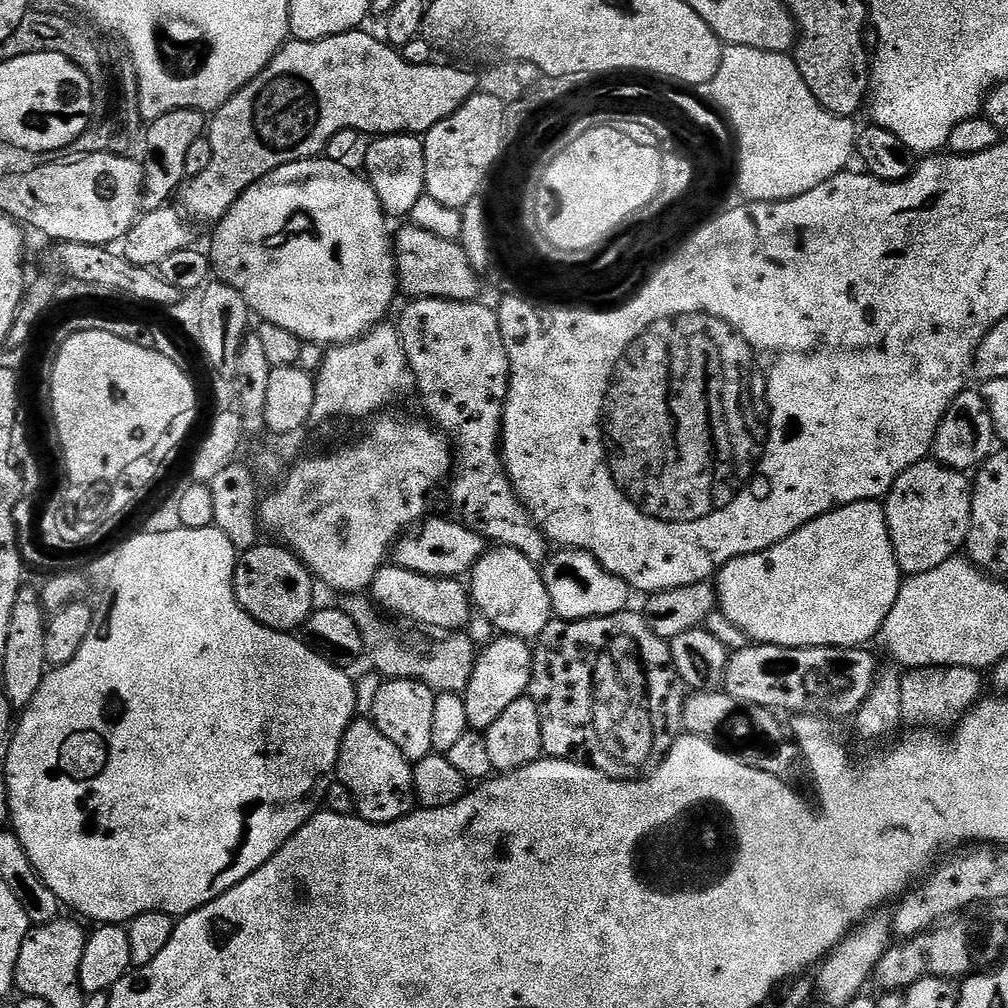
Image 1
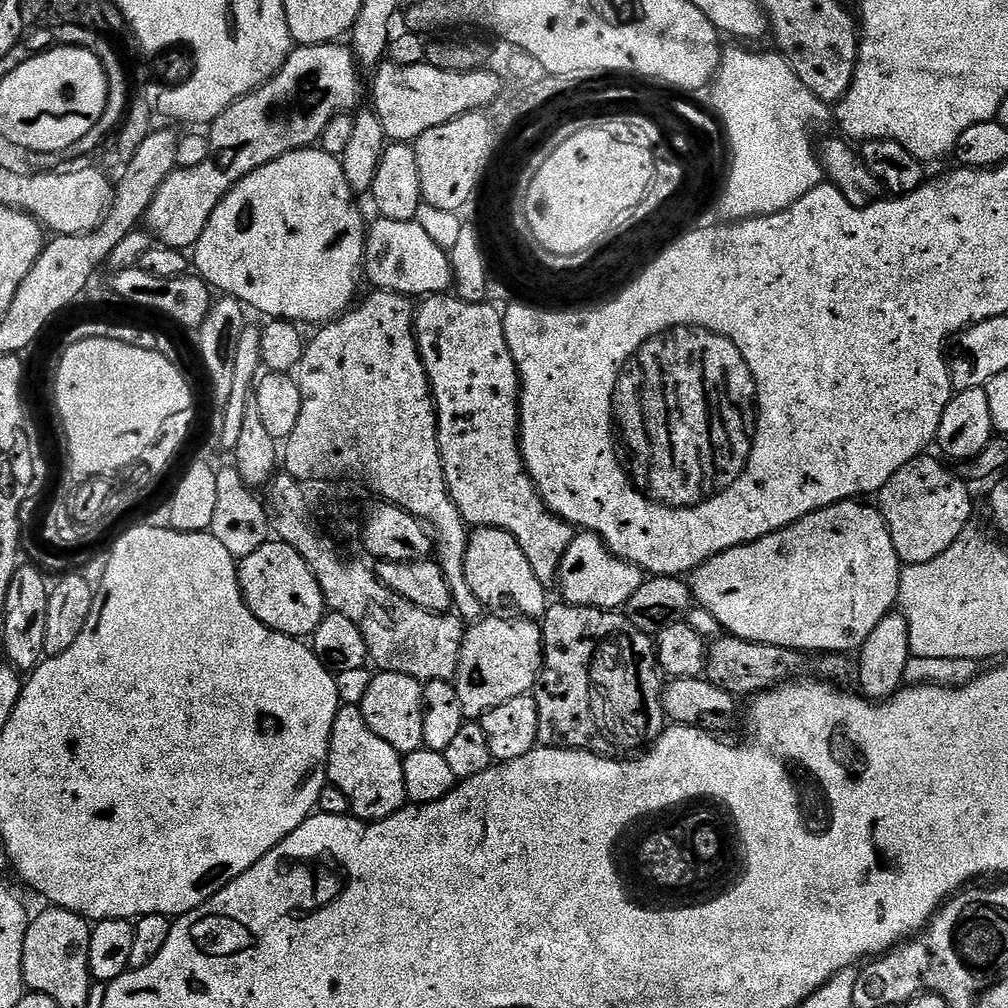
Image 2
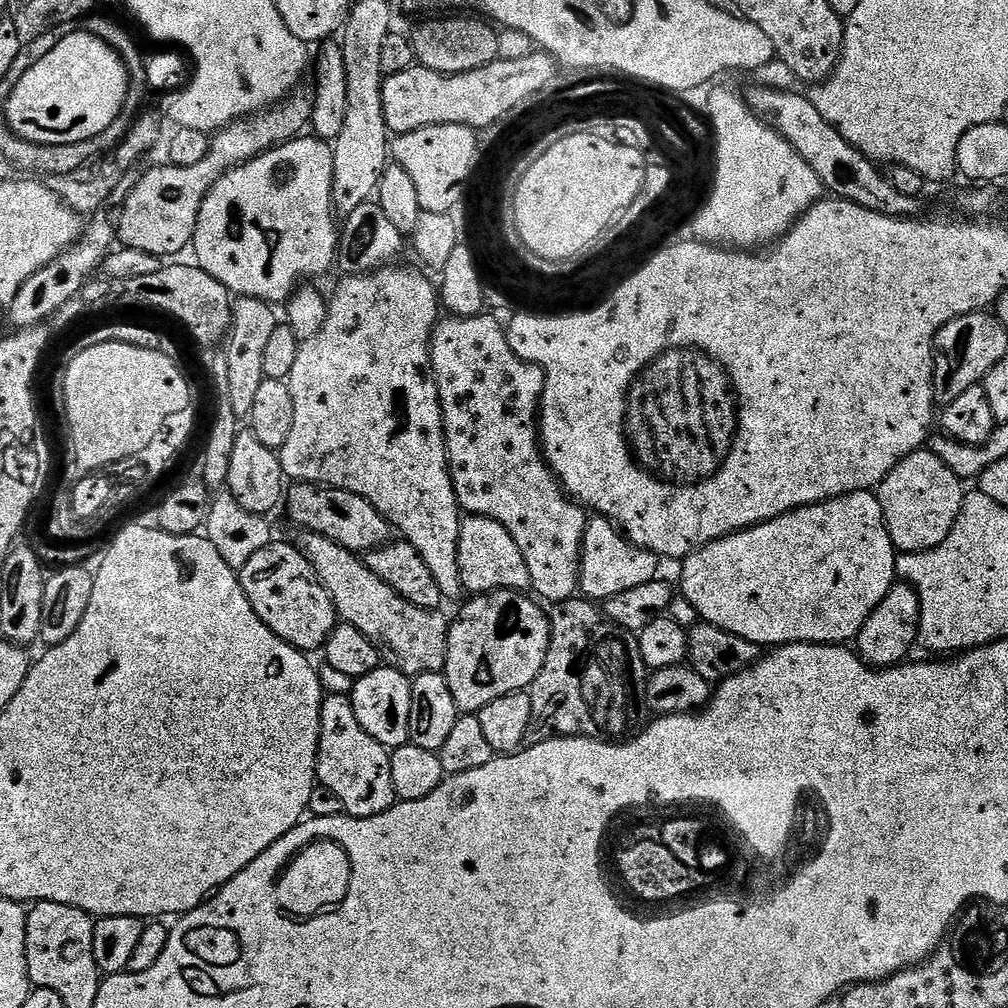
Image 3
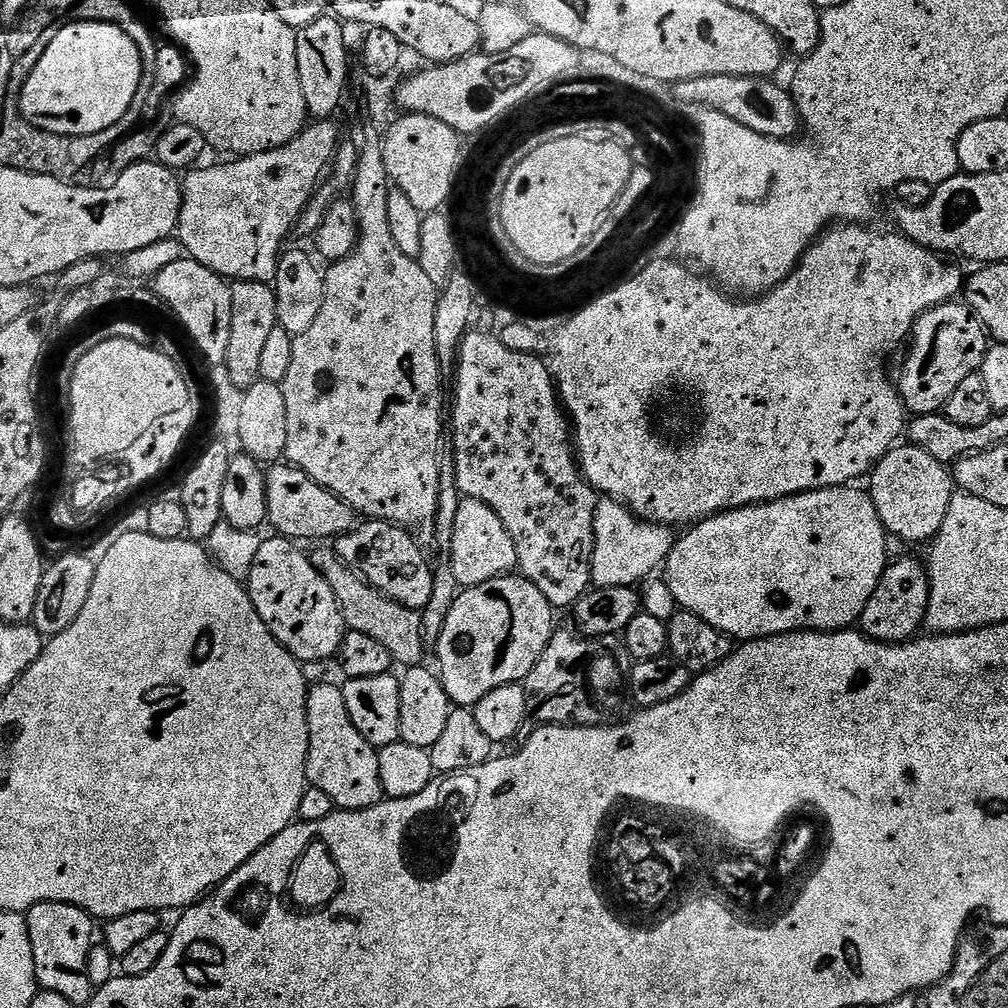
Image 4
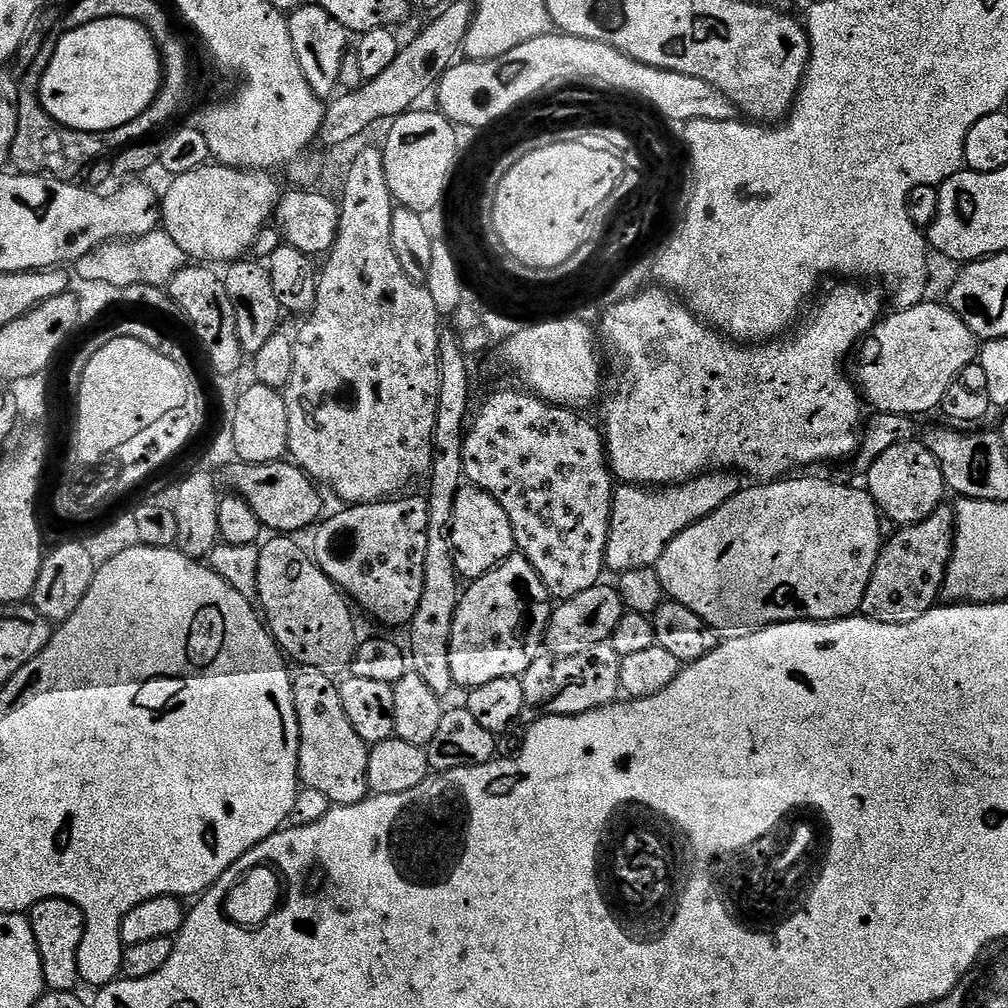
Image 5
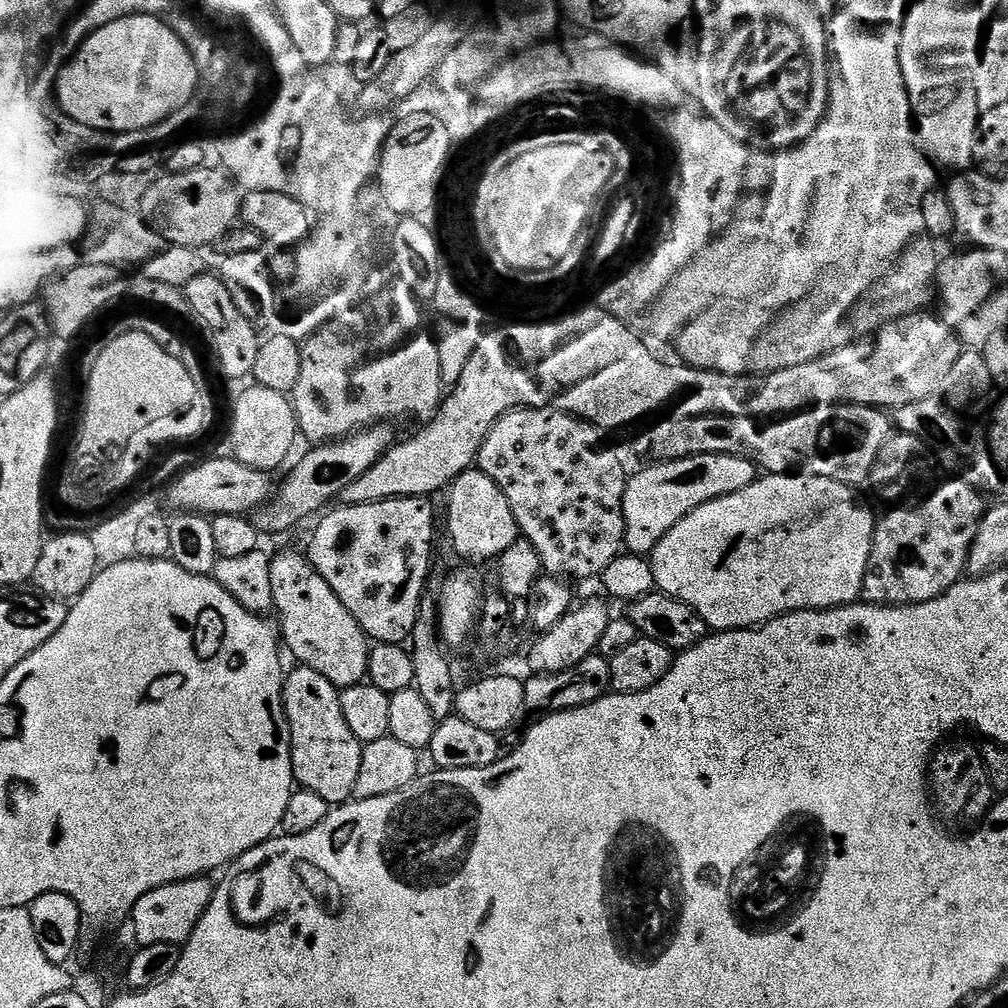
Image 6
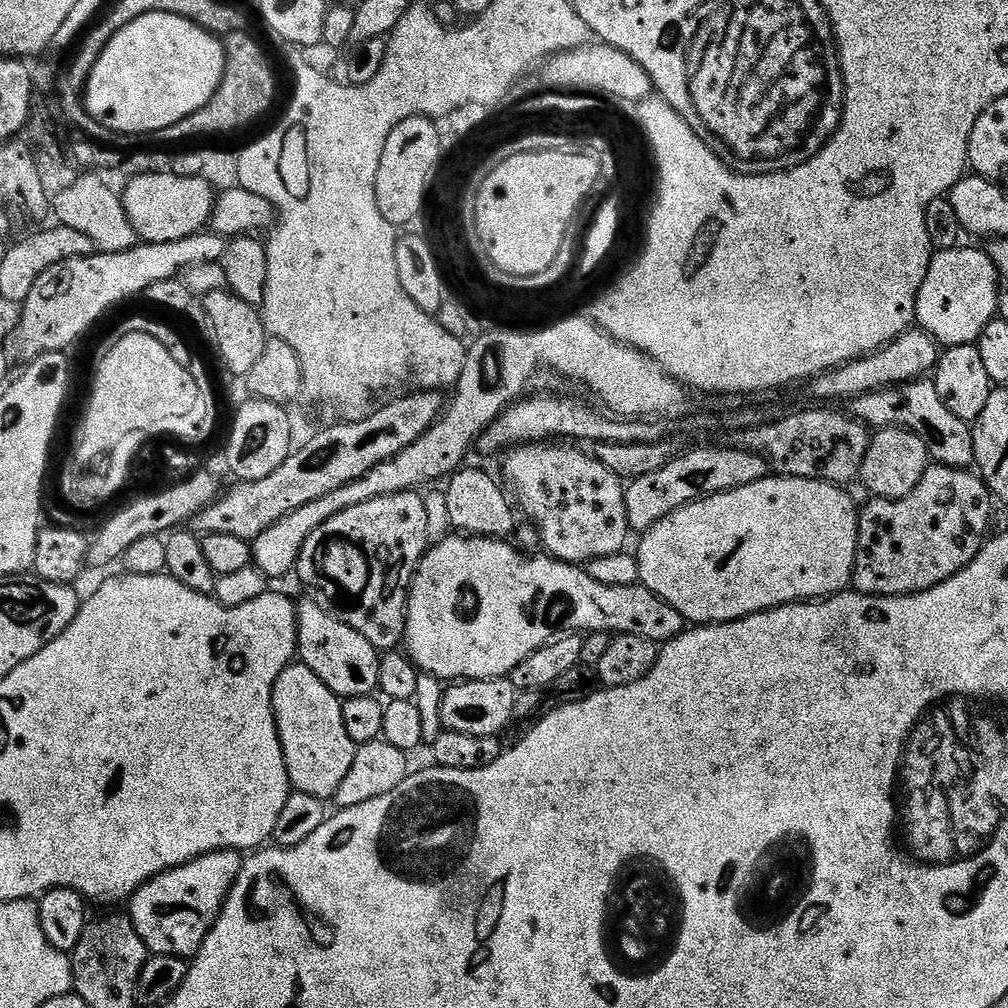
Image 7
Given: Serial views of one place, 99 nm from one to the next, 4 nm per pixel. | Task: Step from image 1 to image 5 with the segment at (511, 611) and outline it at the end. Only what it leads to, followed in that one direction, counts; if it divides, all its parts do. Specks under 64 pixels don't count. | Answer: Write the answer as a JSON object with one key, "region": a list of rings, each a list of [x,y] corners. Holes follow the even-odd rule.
{"region":[[[475,486],[461,487],[453,506],[452,552],[455,556],[456,570],[465,581],[471,582],[482,578],[488,571],[493,571],[509,555],[517,551],[514,530],[510,526],[510,518],[506,518],[506,510],[486,494],[486,490]]]}

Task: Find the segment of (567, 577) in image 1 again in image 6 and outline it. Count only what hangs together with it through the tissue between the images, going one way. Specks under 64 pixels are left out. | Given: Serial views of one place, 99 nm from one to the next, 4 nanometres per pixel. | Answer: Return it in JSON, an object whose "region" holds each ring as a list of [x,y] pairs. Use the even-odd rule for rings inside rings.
{"region":[[[702,454],[681,460],[652,462],[641,472],[627,477],[624,486],[624,548],[633,556],[647,557],[658,546],[658,542],[686,514],[698,510],[714,498],[746,490],[758,478],[758,469],[746,458],[730,454]]]}

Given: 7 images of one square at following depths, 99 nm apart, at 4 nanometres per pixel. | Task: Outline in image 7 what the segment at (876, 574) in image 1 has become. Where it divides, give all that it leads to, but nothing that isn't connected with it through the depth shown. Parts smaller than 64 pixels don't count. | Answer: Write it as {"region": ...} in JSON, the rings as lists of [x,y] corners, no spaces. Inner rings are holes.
{"region":[[[769,474],[758,482],[750,482],[750,486],[738,486],[734,490],[704,496],[701,500],[683,504],[681,508],[666,514],[666,518],[662,518],[654,527],[643,533],[639,537],[640,549],[635,549],[634,552],[640,571],[639,583],[649,588],[654,594],[658,594],[658,598],[670,602],[670,606],[674,606],[674,610],[678,610],[678,614],[682,614],[685,621],[692,626],[734,622],[738,618],[746,618],[750,614],[758,614],[778,606],[798,604],[802,600],[822,600],[825,596],[837,596],[839,592],[845,591],[852,584],[859,521],[858,504],[852,501],[851,494],[841,485],[827,484],[821,480]]]}

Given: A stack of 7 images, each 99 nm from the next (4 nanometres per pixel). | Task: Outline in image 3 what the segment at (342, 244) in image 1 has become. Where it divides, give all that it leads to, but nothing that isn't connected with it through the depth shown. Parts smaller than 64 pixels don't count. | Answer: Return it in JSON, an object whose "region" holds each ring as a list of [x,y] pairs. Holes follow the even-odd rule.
{"region":[[[304,134],[295,140],[287,140],[285,144],[280,144],[276,148],[271,148],[268,152],[263,152],[261,156],[255,156],[250,162],[246,162],[237,168],[231,168],[224,177],[206,194],[202,202],[202,210],[198,210],[198,222],[192,235],[191,251],[196,251],[195,263],[210,278],[218,278],[222,286],[226,286],[233,297],[245,296],[246,298],[258,298],[266,301],[267,304],[280,306],[289,299],[298,286],[311,281],[311,276],[324,276],[338,260],[338,249],[340,246],[341,229],[336,228],[338,216],[332,207],[332,182],[334,180],[334,158],[332,157],[333,145],[327,140],[318,140],[315,135]]]}

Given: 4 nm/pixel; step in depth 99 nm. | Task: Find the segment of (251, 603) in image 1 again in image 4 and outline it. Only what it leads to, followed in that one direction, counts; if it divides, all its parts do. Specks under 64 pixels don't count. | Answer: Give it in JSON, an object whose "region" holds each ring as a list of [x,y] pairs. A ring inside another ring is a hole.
{"region":[[[272,534],[269,540],[261,539],[258,554],[255,555],[254,564],[246,579],[246,587],[254,610],[262,618],[262,622],[266,622],[270,634],[274,634],[279,644],[300,661],[301,665],[309,666],[308,664],[320,664],[331,656],[333,659],[339,653],[346,627],[334,591],[330,590],[326,578],[312,564],[309,553],[304,553],[300,548],[303,547],[279,534]]]}

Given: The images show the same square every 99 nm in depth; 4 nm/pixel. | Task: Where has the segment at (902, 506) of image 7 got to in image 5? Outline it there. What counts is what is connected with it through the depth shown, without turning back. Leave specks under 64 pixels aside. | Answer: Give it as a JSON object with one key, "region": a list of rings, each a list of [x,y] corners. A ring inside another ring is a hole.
{"region":[[[941,506],[917,524],[906,524],[895,529],[892,537],[883,541],[870,586],[862,598],[860,612],[874,622],[901,624],[914,622],[926,610],[936,607],[944,590],[948,563],[954,550],[956,514],[951,507]]]}

